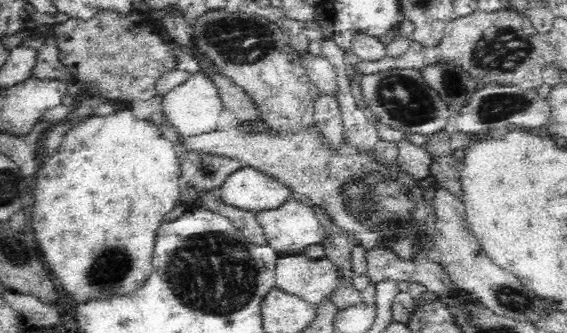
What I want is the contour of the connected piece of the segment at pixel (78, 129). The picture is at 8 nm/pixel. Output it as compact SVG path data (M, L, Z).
M123 108L117 117L95 116L71 126L63 149L41 163L31 211L35 242L45 267L58 278L61 291L76 310L93 301L133 295L147 285L153 271L157 227L179 198L180 161L174 146L171 137L161 136L153 122L140 120Z

